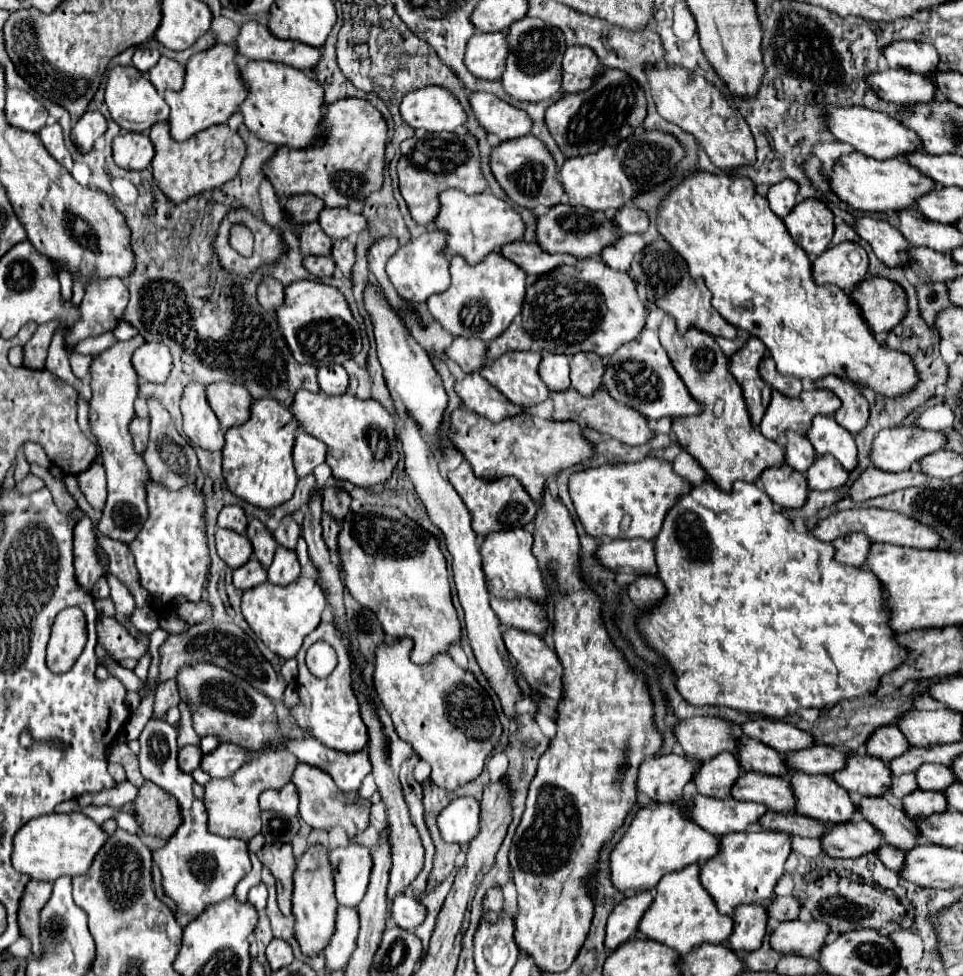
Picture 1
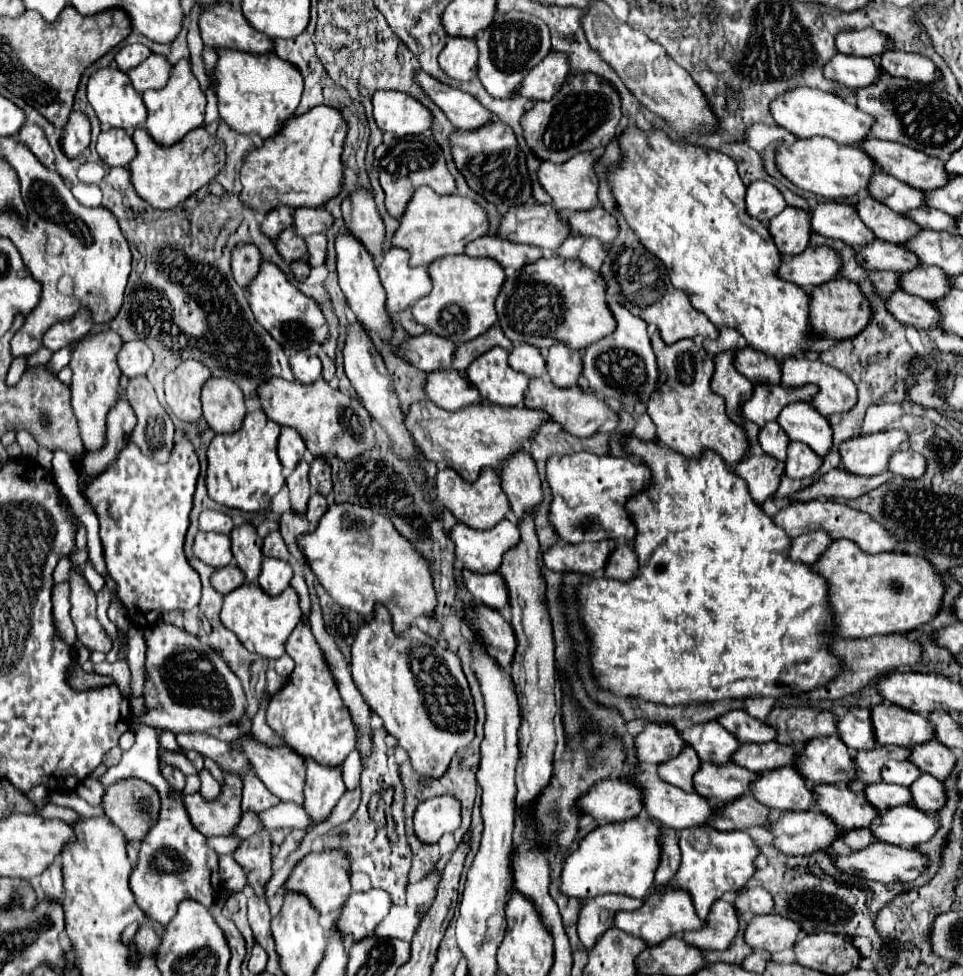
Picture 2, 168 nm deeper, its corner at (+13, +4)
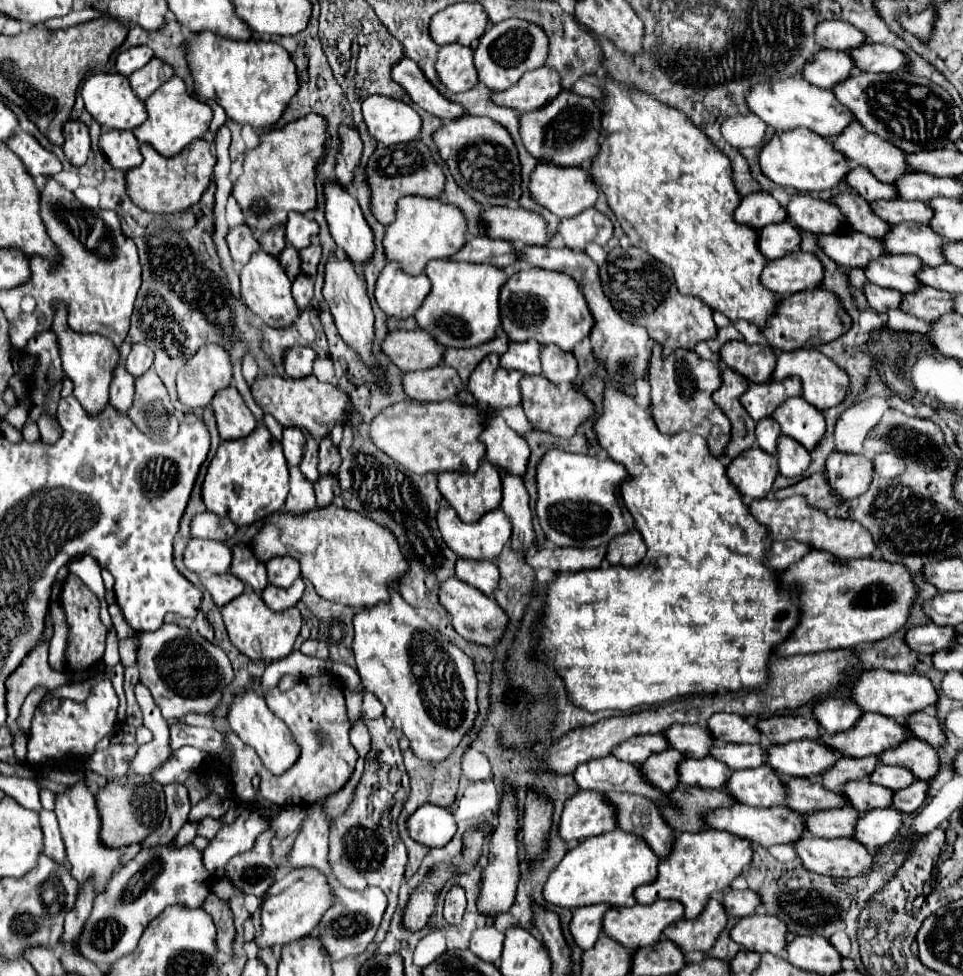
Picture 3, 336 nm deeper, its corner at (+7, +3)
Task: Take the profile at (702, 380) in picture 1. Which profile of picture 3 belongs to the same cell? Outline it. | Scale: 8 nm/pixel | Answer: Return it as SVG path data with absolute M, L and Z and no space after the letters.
M655 343L649 359L649 383L651 383L651 413L657 429L665 435L675 435L679 431L699 433L707 439L711 455L727 463L723 451L731 437L731 423L711 399L713 391L721 387L721 367L711 361L699 359L695 351L687 349L677 349L667 359L663 359L661 345Z

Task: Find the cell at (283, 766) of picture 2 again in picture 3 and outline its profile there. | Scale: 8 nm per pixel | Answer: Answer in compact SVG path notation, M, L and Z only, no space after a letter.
M249 689L249 691L237 695L237 697L233 699L229 711L227 711L227 719L229 719L229 723L231 723L231 729L239 735L239 739L241 739L243 743L251 745L251 747L257 751L257 755L261 757L263 765L265 765L273 775L281 775L283 771L287 771L287 769L299 759L299 747L297 747L297 743L293 741L291 731L287 729L287 725L285 725L279 717L275 717L275 715L269 711L265 699L263 699L257 691Z

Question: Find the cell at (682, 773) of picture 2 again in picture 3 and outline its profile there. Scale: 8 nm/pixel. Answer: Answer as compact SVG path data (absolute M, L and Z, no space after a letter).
M669 749L669 751L661 751L659 755L651 755L647 763L639 765L639 769L649 785L669 793L677 787L677 763L681 759L683 755L679 751Z

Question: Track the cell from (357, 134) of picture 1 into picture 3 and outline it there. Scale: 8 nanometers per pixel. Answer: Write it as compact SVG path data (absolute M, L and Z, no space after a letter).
M311 113L295 123L287 123L281 129L261 133L261 143L245 153L243 173L237 177L231 195L239 203L245 223L255 233L265 233L271 227L285 225L289 211L307 213L315 209L315 167L323 157L323 145L327 137L327 123L323 117Z

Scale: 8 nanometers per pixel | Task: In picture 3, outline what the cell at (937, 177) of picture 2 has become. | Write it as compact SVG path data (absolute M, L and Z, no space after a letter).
M859 121L851 123L843 135L833 141L833 147L835 151L843 151L851 165L867 167L883 183L895 183L897 177L911 171L901 149L869 133Z

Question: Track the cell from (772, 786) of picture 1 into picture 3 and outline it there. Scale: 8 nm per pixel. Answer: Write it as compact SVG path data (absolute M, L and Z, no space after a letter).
M711 757L683 759L683 763L679 763L679 781L685 785L721 789L729 773L731 769L725 763L719 763L717 759Z

